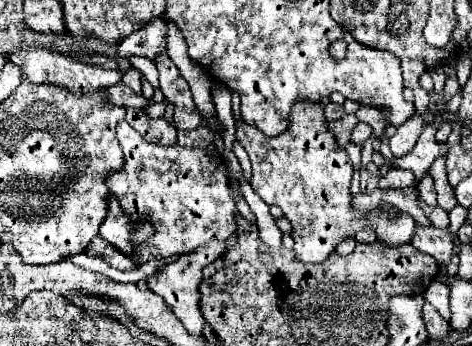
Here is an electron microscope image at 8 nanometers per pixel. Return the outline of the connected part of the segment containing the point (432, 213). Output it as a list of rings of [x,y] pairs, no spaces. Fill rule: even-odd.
[[[420,202],[420,206],[424,208],[424,212],[426,212],[426,216],[430,218],[432,226],[448,230],[448,226],[450,226],[450,216],[448,216],[448,212],[444,212],[440,206],[438,206],[438,208],[428,208],[428,206],[422,204],[422,202]]]

